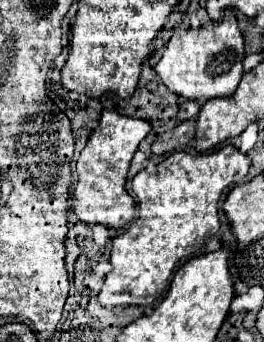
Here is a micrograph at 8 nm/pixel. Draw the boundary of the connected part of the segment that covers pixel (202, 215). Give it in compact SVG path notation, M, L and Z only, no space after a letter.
M226 145L214 153L196 157L178 151L166 157L154 173L140 171L132 181L132 191L138 197L138 219L114 239L110 253L112 271L106 275L98 295L100 305L152 305L164 293L176 265L190 257L194 247L216 235L220 229L218 201L226 189L238 185L248 175L248 169L248 155Z

